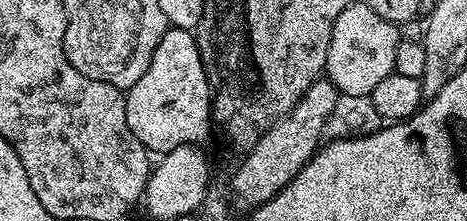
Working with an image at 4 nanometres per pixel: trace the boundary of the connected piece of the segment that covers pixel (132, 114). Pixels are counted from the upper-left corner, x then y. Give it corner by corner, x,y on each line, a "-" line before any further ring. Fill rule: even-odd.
166,30
147,72
125,94
125,107
127,128
150,152
162,155
180,146
201,144
211,127
211,91
194,31

